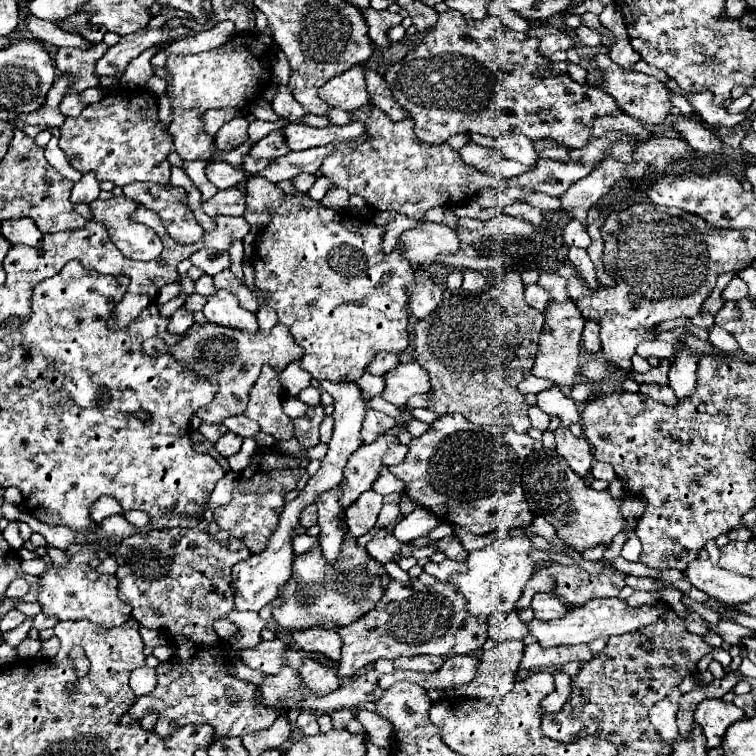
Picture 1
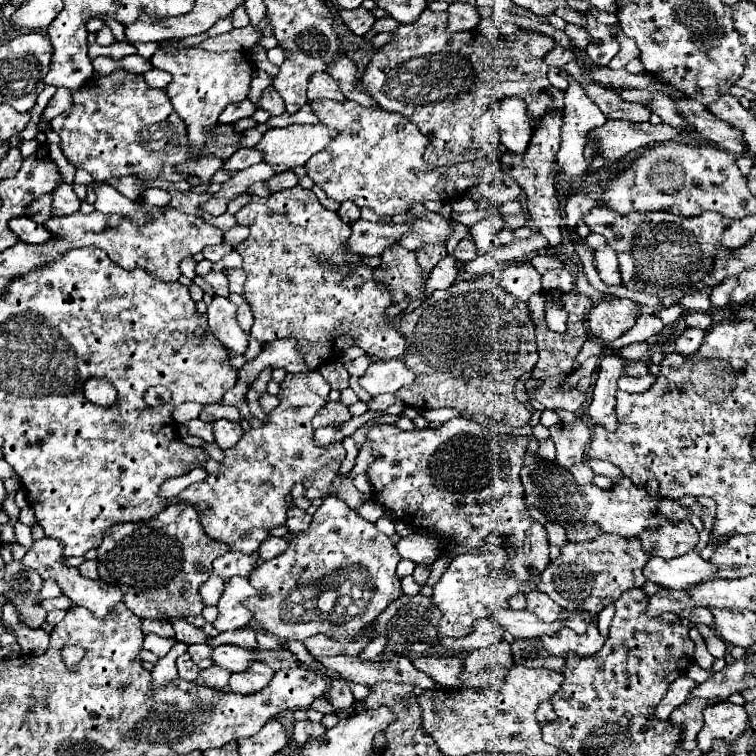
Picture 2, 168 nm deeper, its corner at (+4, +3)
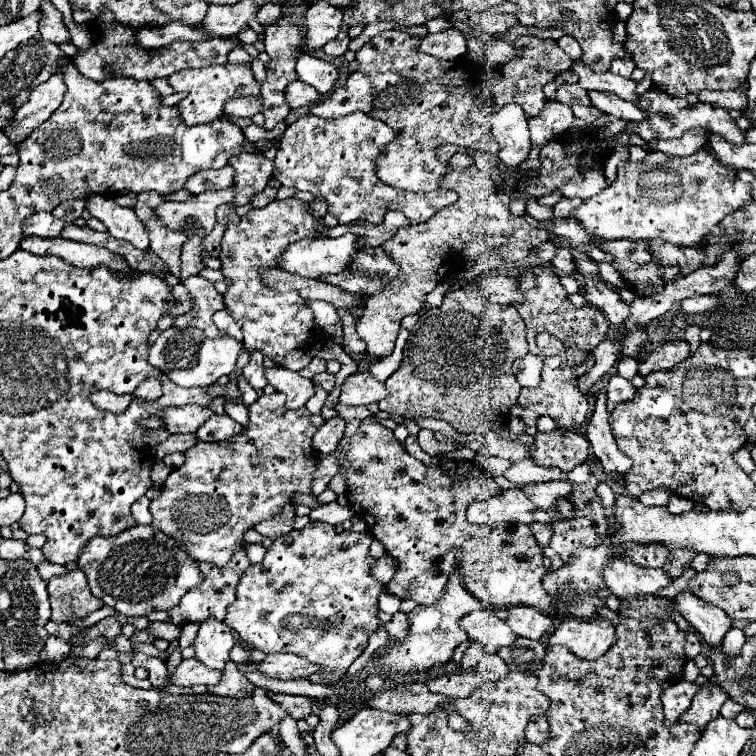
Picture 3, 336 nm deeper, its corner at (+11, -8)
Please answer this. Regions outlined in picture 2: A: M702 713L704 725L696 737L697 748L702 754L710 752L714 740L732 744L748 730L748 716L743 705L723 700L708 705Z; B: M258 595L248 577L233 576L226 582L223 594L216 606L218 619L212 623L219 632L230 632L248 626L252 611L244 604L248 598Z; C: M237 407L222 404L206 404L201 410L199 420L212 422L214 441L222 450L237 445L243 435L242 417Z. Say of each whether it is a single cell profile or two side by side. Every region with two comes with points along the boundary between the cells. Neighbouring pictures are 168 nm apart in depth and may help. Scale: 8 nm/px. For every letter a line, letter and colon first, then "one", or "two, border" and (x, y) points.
A: one
B: one
C: two, border (212, 422), (219, 418), (226, 418), (240, 424)

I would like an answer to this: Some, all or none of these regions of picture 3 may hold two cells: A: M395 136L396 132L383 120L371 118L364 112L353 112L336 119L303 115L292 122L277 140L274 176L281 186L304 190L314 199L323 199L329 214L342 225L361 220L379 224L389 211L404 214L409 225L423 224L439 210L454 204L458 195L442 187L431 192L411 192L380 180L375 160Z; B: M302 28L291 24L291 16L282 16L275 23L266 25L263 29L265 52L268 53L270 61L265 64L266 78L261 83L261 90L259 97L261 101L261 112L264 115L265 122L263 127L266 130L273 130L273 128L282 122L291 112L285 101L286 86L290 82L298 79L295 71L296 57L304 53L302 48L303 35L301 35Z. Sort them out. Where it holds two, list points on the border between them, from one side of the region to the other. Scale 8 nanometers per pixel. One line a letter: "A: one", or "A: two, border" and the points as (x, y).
A: one
B: one

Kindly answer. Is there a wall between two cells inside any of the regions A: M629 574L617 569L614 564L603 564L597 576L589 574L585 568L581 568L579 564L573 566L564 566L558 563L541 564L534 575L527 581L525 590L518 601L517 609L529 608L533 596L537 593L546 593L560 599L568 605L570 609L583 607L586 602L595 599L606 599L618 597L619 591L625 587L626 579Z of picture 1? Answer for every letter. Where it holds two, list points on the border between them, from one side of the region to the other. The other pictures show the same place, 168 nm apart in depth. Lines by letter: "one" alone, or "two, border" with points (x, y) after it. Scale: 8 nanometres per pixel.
A: one

